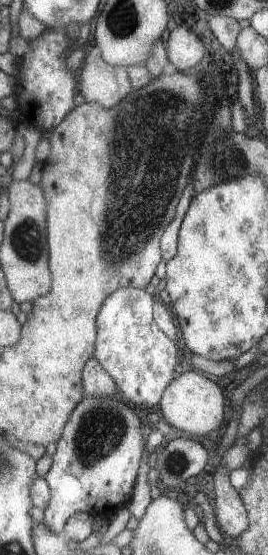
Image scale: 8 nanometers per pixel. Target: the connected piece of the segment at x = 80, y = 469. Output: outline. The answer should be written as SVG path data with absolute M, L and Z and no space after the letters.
M120 394L85 396L81 403L75 406L53 455L53 463L45 476L51 488L51 500L44 512L44 522L51 532L64 534L67 522L79 512L111 518L117 510L127 507L139 476L139 466L143 463L143 450L147 446L147 439L143 440L141 434L142 422L143 412L129 404Z

